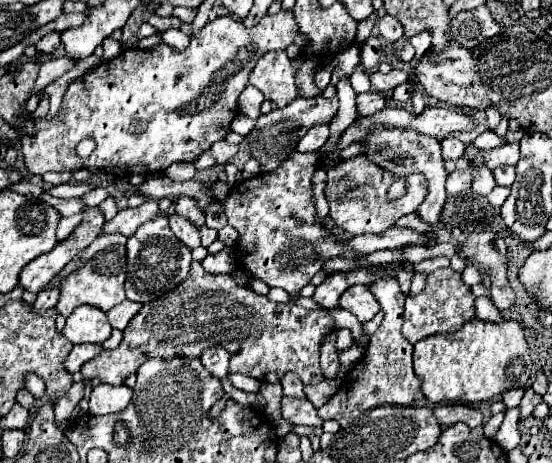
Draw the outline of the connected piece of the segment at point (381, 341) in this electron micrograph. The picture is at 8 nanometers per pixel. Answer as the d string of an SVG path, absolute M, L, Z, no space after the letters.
M382 276L382 278L374 280L368 288L374 294L374 298L378 300L378 304L382 306L384 320L382 320L380 328L372 334L368 352L350 370L350 374L348 374L350 382L342 384L340 392L336 392L322 408L318 408L318 416L322 420L336 420L340 426L352 424L366 410L382 406L382 404L410 406L416 398L416 392L420 390L420 378L416 378L414 370L412 370L412 344L408 340L404 340L404 336L400 332L406 296L402 294L398 280L392 276Z

